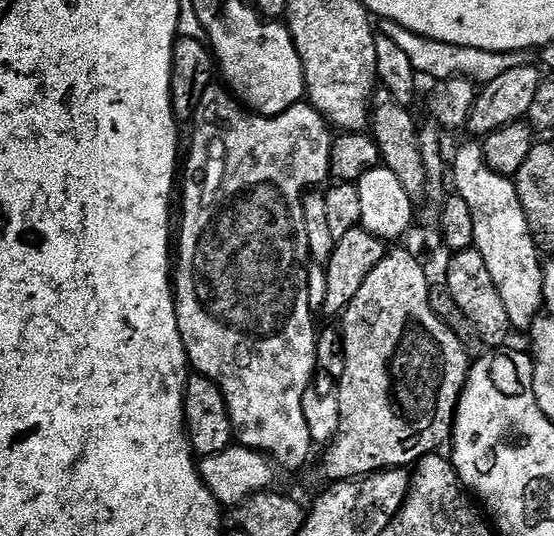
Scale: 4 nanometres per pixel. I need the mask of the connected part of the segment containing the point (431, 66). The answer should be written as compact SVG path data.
M384 21L382 26L382 37L393 40L399 47L404 49L405 54L409 56L409 60L420 75L432 74L432 79L435 80L451 78L454 74L465 74L476 84L486 84L497 80L497 76L501 76L501 72L509 72L509 68L528 66L536 61L535 56L537 54L535 50L510 50L508 54L489 52L481 48L465 48L464 46L438 42L432 38L423 38L419 34L414 34L409 28L405 28L400 22Z

